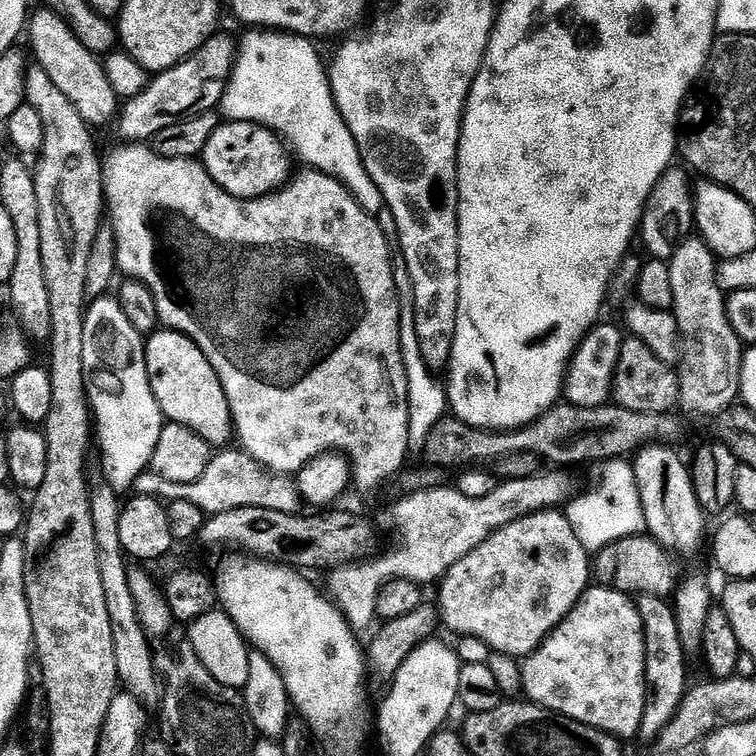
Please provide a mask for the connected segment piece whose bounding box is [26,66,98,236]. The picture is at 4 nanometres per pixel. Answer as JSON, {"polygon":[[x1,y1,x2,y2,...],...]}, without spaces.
{"polygon":[[38,66,31,67,28,72,26,102,34,110,38,110,38,118,42,118,42,126,44,127,44,145,35,161,34,175,36,178,36,193,38,194,40,229,42,232,48,232,48,236,50,236,52,230,54,230,54,214,52,212,70,211,62,210,56,204,57,198,54,198,54,196,61,196,62,193,54,188,54,184,62,182,64,168,68,166,68,160,72,156,78,156,78,158,82,156,86,160,92,160,98,155,98,149,92,143,93,129,82,118,82,114,78,114,78,110,74,110,70,98,66,98,66,94,62,94,62,90,58,90,58,86,54,86,50,74,46,74,46,70,42,70]]}

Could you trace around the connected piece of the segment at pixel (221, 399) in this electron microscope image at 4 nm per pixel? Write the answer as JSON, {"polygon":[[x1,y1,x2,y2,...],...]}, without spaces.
{"polygon":[[157,330,147,337,144,353,150,390,154,390,154,398,165,417,173,424,194,430,213,449,220,450,231,445,228,443,234,440,232,410,218,374,200,347,180,332]]}

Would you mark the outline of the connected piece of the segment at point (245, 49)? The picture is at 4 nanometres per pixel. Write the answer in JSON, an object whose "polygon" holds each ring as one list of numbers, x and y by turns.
{"polygon":[[252,30,248,37,242,40,242,55,238,60,238,67,233,71,231,80,224,90,222,109,229,121,245,120,246,122,261,124,273,132,281,134,291,145,297,148,309,169,325,172,340,181,353,198,363,206,367,212,377,213,385,207,384,196,380,188,374,186,370,174,360,157,354,134,346,126,342,114,338,110,336,100,332,96,332,85,326,64,320,61,316,48,311,39,295,34,281,34,276,30]]}

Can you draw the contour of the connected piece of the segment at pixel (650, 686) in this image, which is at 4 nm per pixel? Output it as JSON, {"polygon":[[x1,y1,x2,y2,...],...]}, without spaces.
{"polygon":[[641,596,638,607,644,622,644,641,648,655,644,675,646,703,639,739,656,742,661,739,664,728,674,719,686,691,690,688,690,681,688,682,688,668,684,665,686,653,678,634,676,611,673,605,662,596]]}

